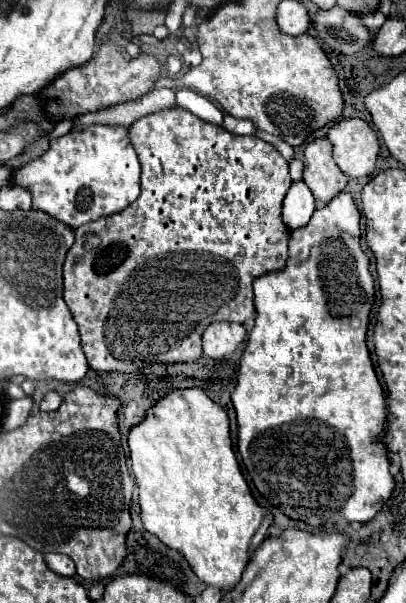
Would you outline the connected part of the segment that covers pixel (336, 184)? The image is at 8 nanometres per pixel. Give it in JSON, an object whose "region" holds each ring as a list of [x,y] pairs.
{"region":[[[314,140],[304,150],[304,176],[302,182],[310,188],[318,202],[330,202],[346,186],[346,176],[332,158],[328,140]]]}

